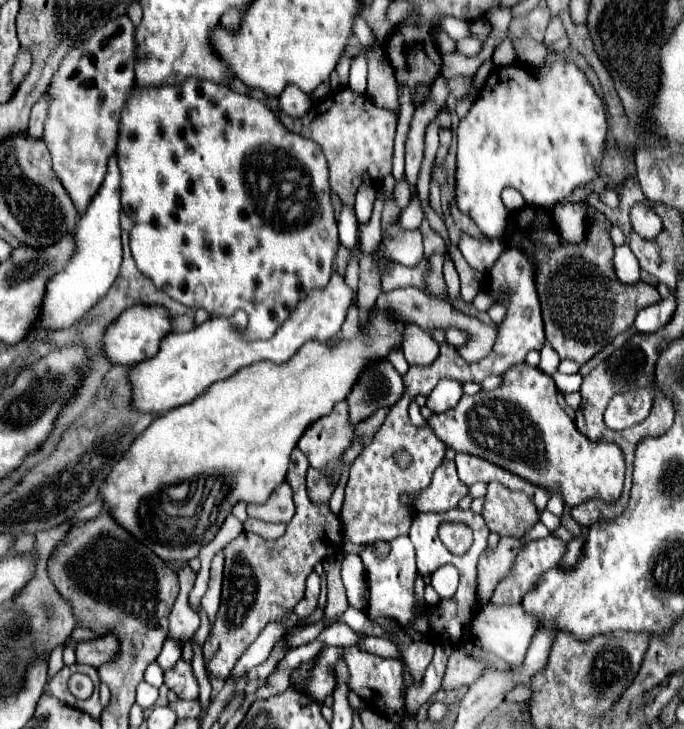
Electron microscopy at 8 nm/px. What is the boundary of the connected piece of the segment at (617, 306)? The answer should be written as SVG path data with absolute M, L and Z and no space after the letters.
M525 206L523 210L511 212L505 240L521 248L537 264L537 290L543 308L545 336L547 342L561 358L575 360L585 364L597 352L601 352L617 334L625 332L637 312L645 306L657 304L661 300L655 286L637 282L633 286L613 288L613 268L611 268L611 250L609 240L611 224L607 224L603 214L589 210L589 232L583 244L565 246L553 228L551 216L543 208Z

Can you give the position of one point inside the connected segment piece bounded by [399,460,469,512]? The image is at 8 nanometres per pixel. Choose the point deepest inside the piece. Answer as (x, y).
(444, 493)

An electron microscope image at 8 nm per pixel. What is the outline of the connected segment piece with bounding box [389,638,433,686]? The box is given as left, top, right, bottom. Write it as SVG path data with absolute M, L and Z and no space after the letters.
M389 638L389 640L397 646L401 660L407 664L407 668L409 668L409 672L413 676L413 684L419 686L421 680L423 680L423 672L425 672L427 664L433 658L433 644L431 642L407 642L407 644L401 644L395 638Z

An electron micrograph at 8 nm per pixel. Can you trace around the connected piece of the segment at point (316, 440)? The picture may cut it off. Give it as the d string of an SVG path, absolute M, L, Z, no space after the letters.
M347 402L335 404L335 412L319 418L303 438L297 448L307 456L309 464L325 476L335 472L335 466L341 464L343 452L353 444L355 424L349 420Z

